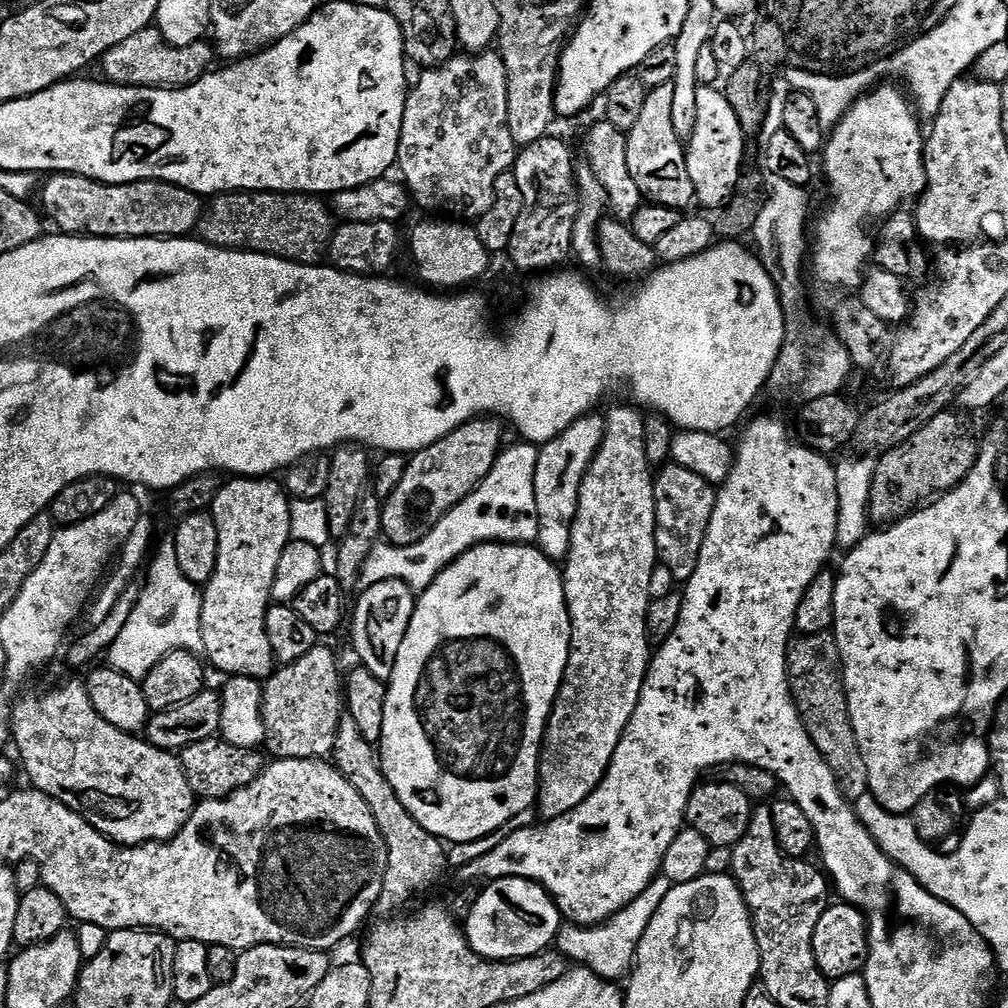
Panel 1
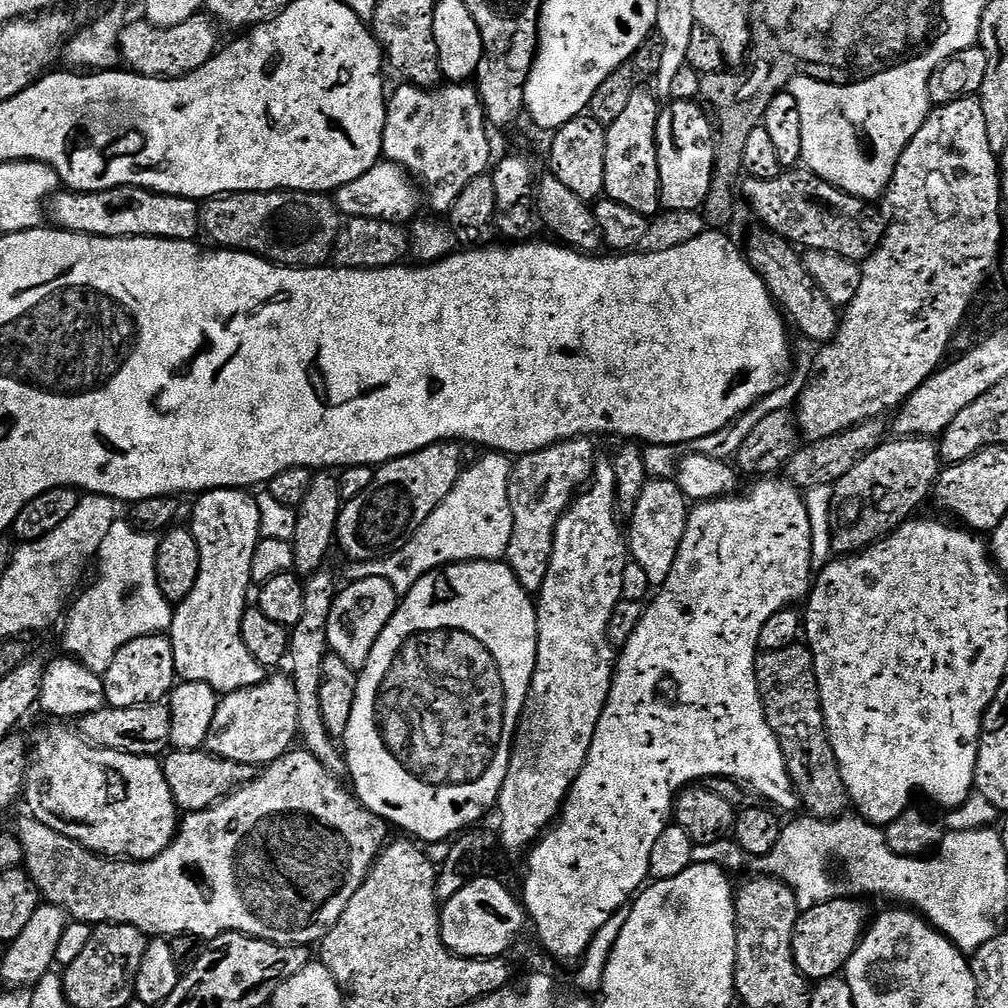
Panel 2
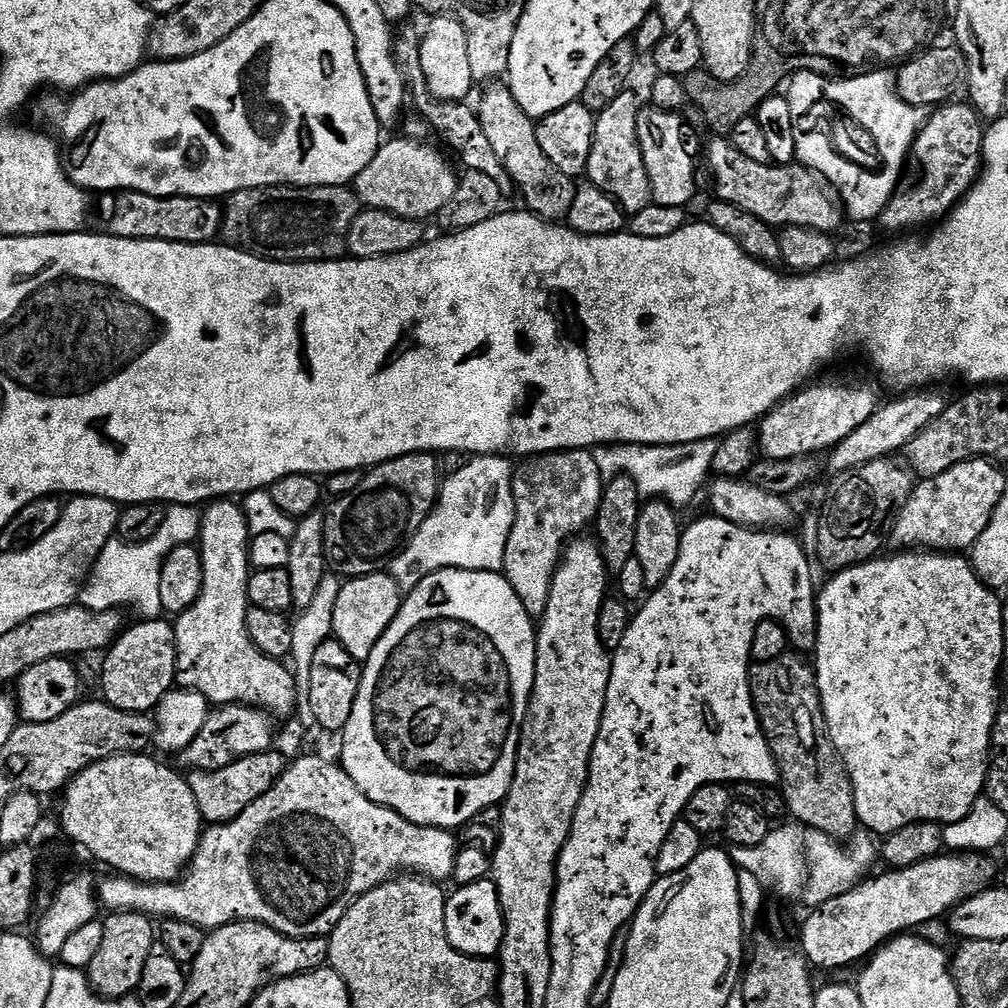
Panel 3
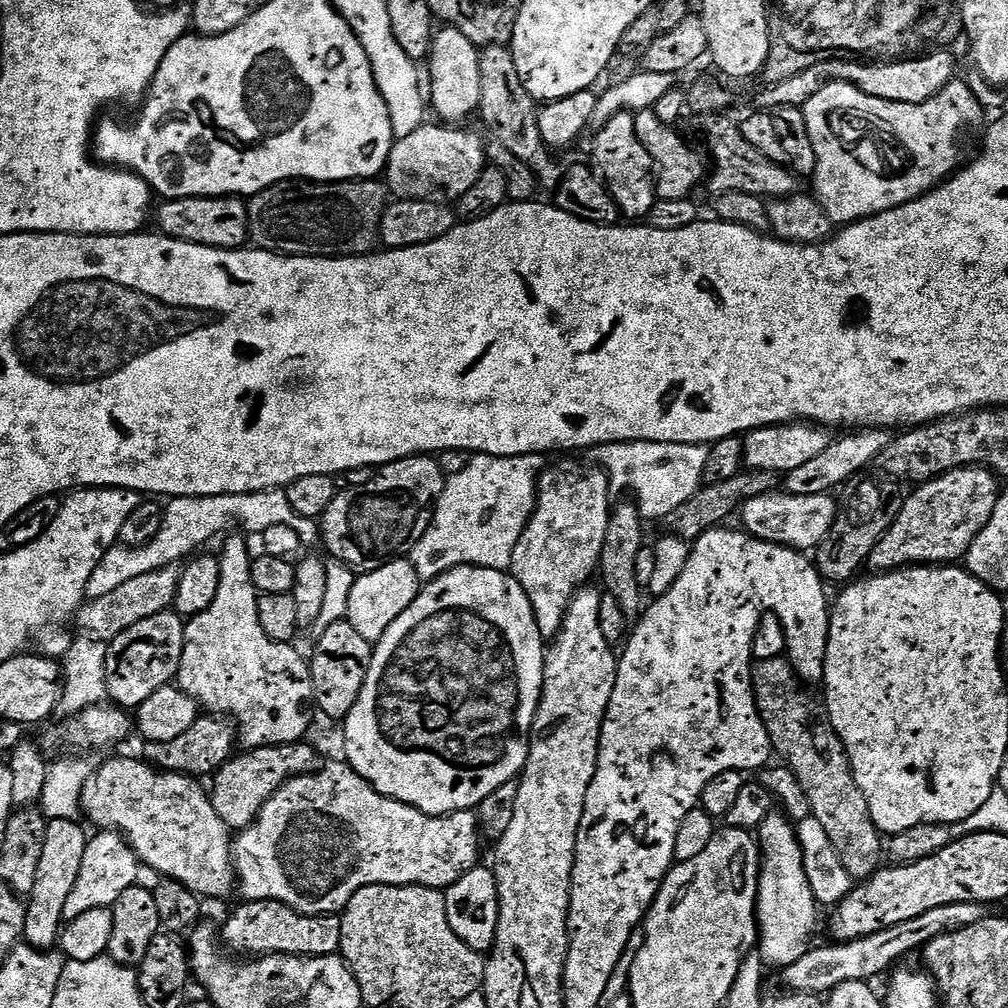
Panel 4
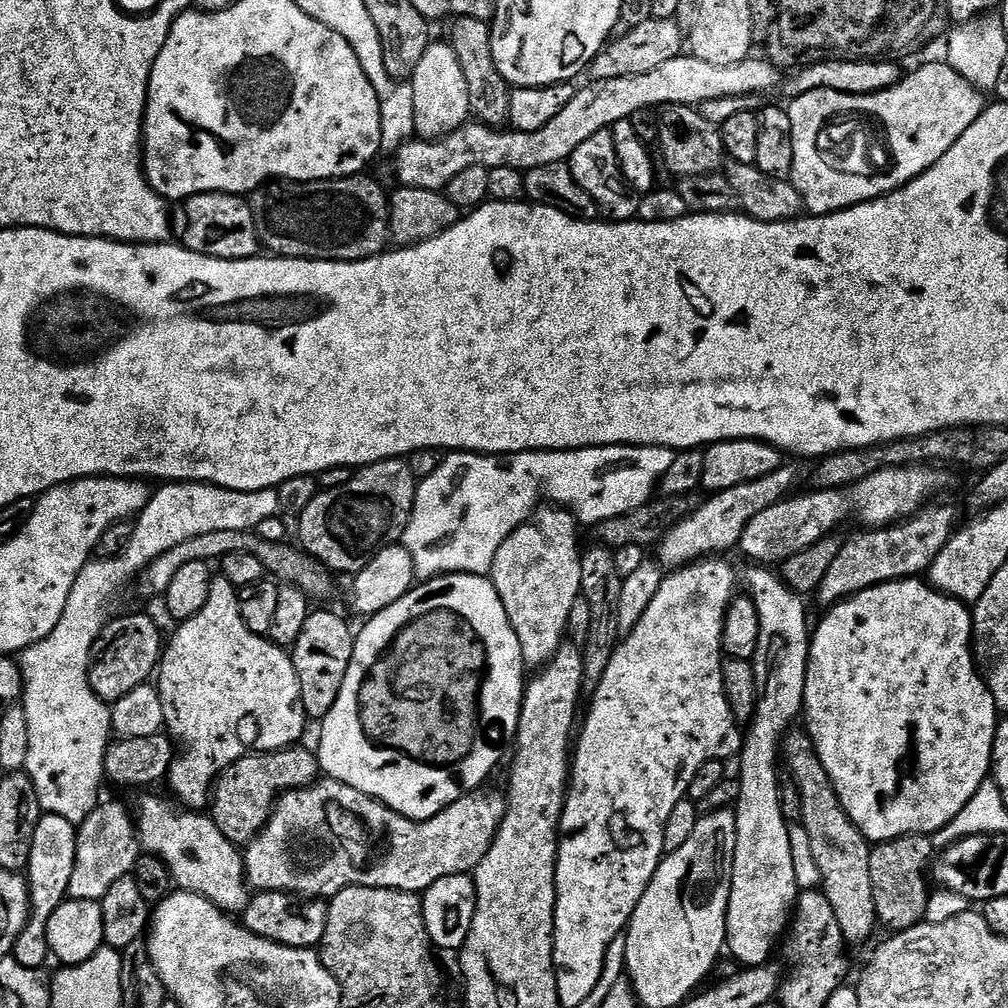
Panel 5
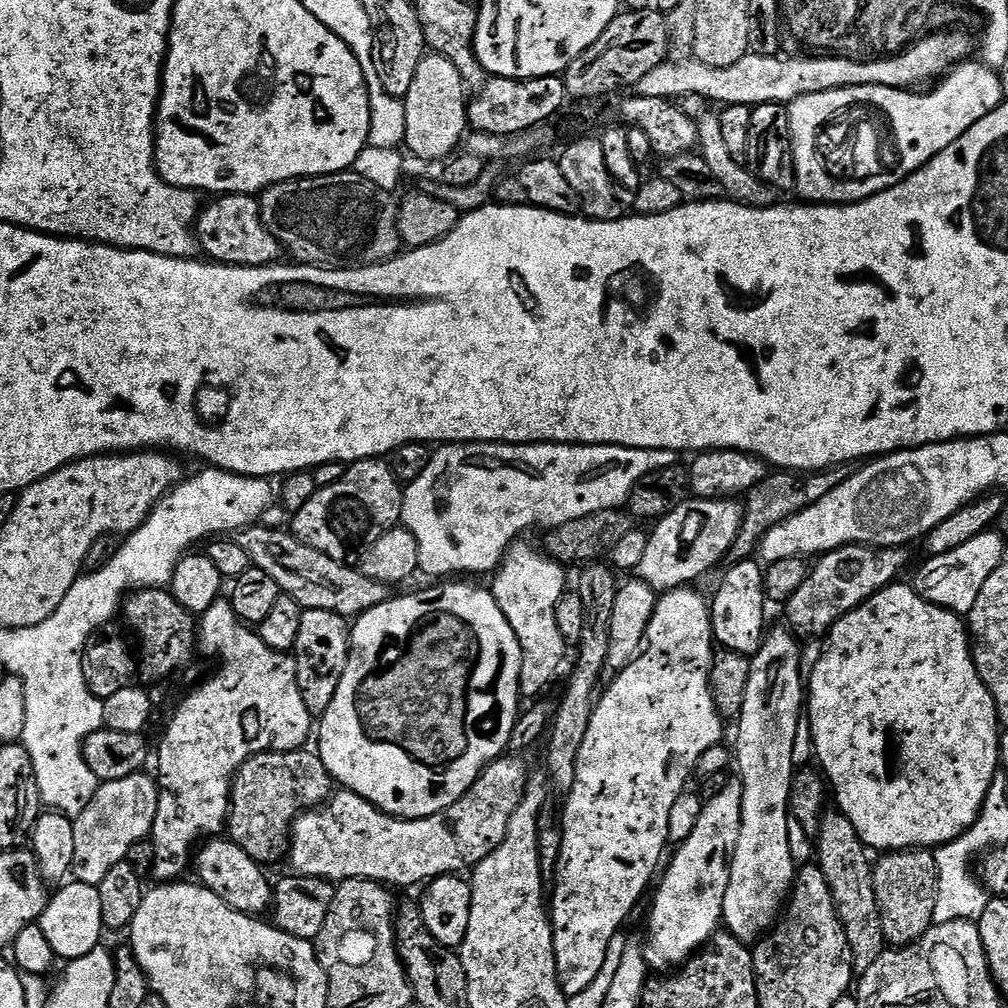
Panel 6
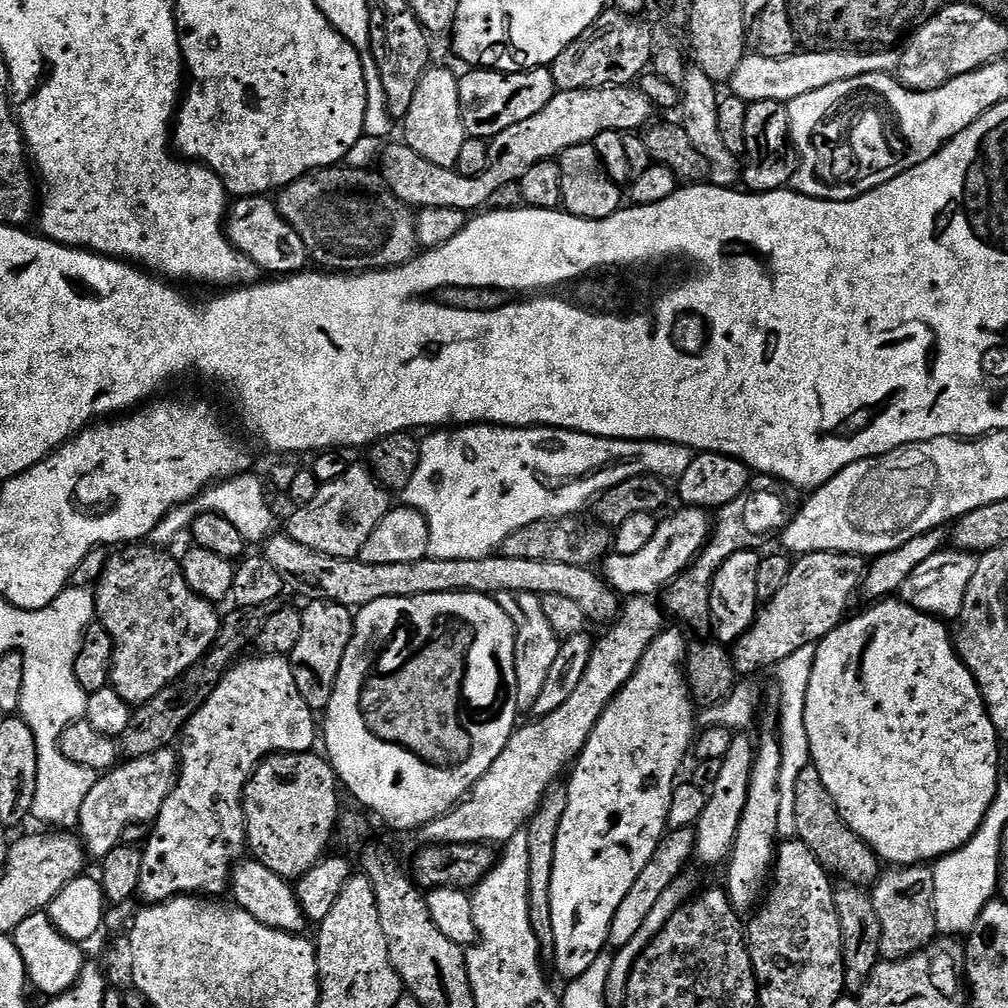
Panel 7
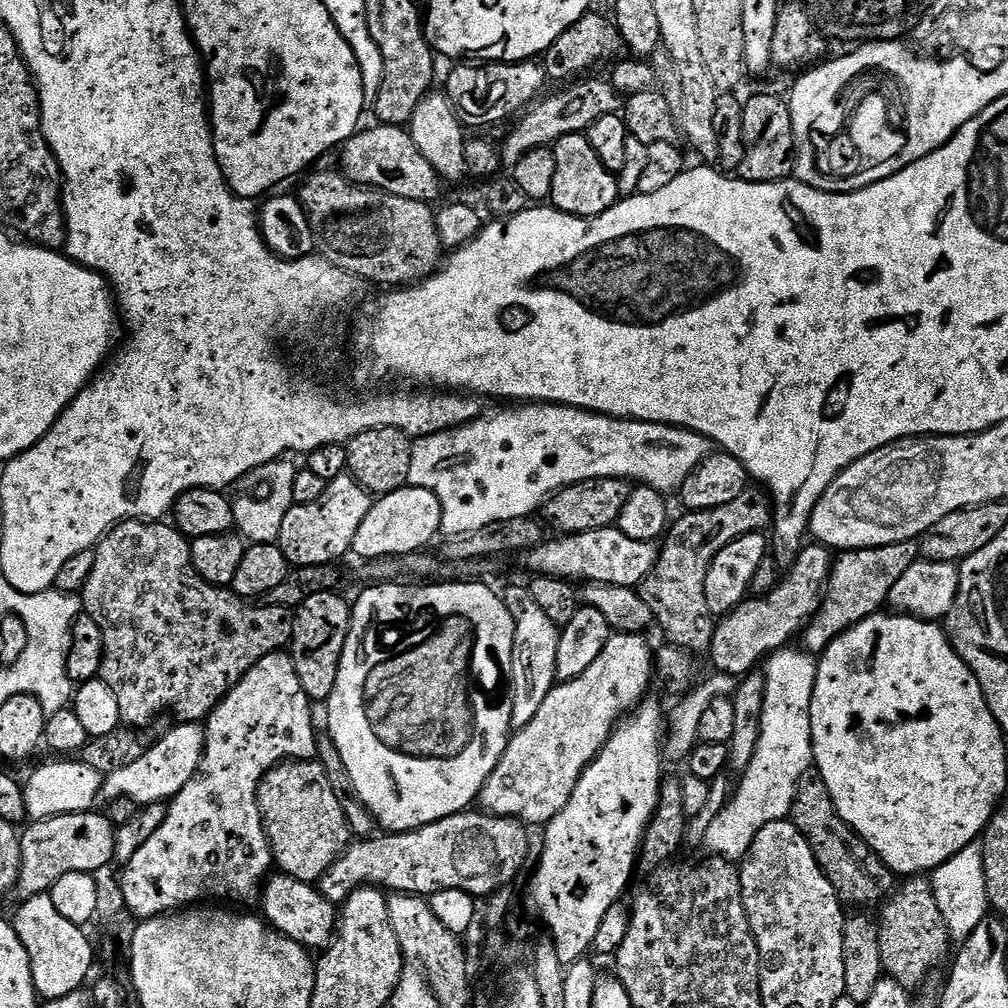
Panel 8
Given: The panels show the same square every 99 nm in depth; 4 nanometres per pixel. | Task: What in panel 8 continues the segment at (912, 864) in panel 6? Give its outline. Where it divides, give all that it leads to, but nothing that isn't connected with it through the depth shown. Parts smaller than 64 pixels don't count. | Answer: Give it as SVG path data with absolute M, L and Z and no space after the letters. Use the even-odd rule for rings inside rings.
M925 877L907 879L890 894L879 917L880 958L885 975L903 988L915 990L948 954L952 939L938 910L931 881Z

